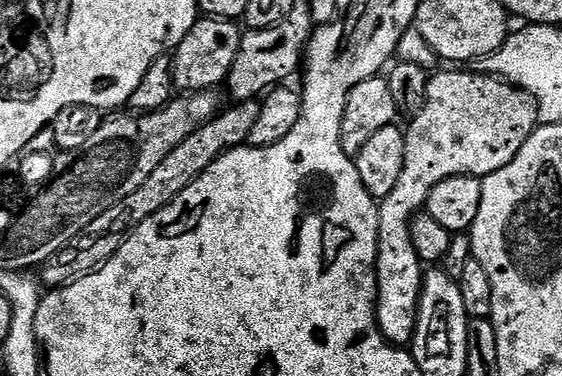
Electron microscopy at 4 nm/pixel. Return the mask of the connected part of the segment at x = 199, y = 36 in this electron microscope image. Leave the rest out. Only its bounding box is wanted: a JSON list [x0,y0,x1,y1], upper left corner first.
[171,17,241,92]

